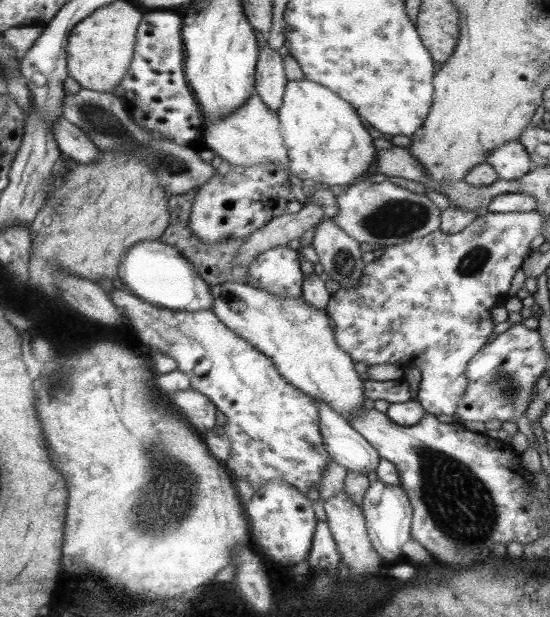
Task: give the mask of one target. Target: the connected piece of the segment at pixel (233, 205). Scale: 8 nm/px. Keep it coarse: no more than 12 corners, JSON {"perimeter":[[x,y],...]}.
{"perimeter":[[275,163],[221,166],[195,188],[191,233],[241,238],[285,211]]}

